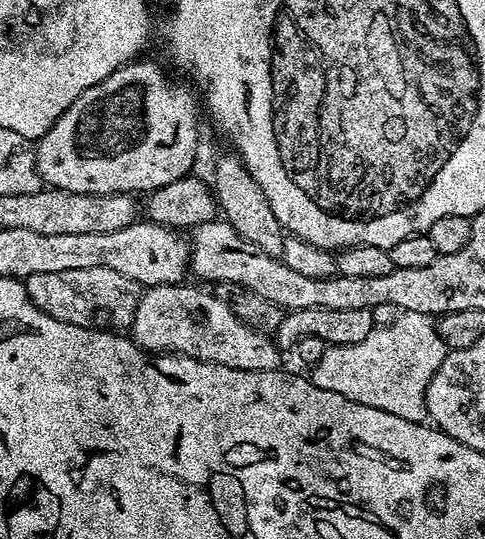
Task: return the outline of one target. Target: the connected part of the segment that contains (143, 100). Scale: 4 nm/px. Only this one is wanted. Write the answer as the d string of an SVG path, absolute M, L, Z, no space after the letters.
M137 59L128 65L122 65L120 69L116 69L116 71L111 74L107 79L103 79L98 83L95 87L91 87L90 89L84 89L83 92L79 95L79 99L75 99L75 103L71 103L71 107L67 107L64 111L61 112L61 116L58 117L57 121L53 124L46 133L40 137L40 139L36 142L35 152L37 155L37 170L39 171L39 175L41 176L42 182L48 188L51 189L62 189L63 191L75 191L76 193L82 193L83 195L107 195L108 193L127 193L130 195L145 195L150 191L158 189L159 187L167 187L167 183L175 183L181 177L190 176L191 170L189 169L193 165L193 160L197 157L197 105L199 109L199 101L198 98L193 95L189 91L185 91L184 87L181 85L176 85L175 82L172 81L171 78L168 77L167 74L164 73L163 70L160 69L159 66L156 65L153 61L145 61L146 59Z

